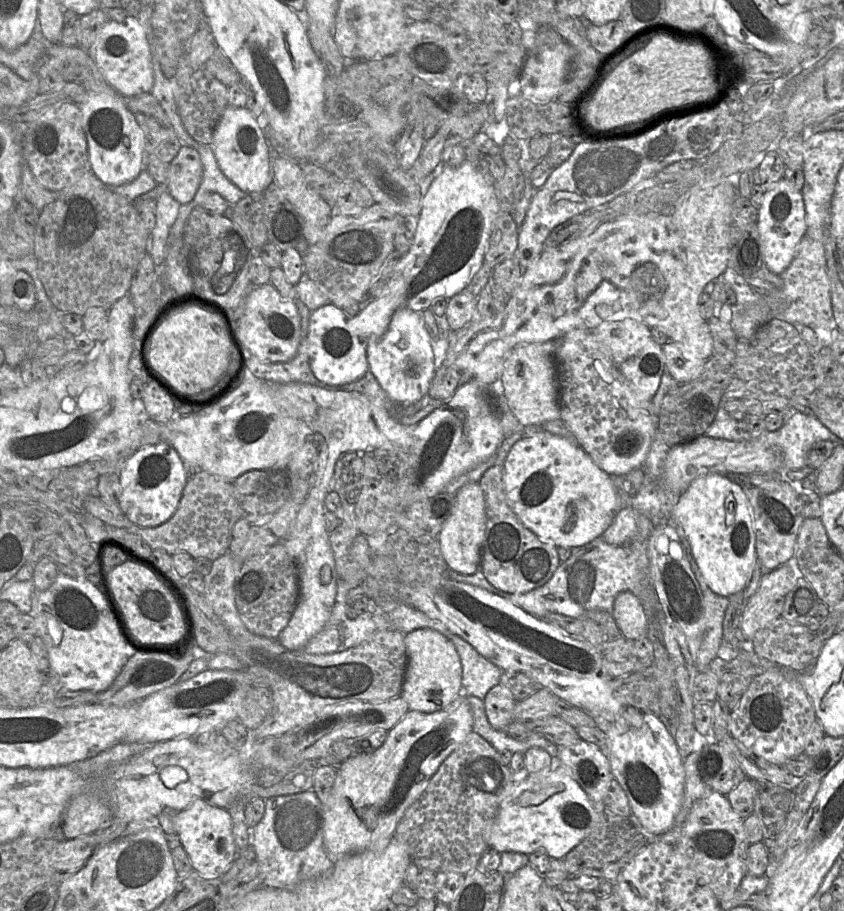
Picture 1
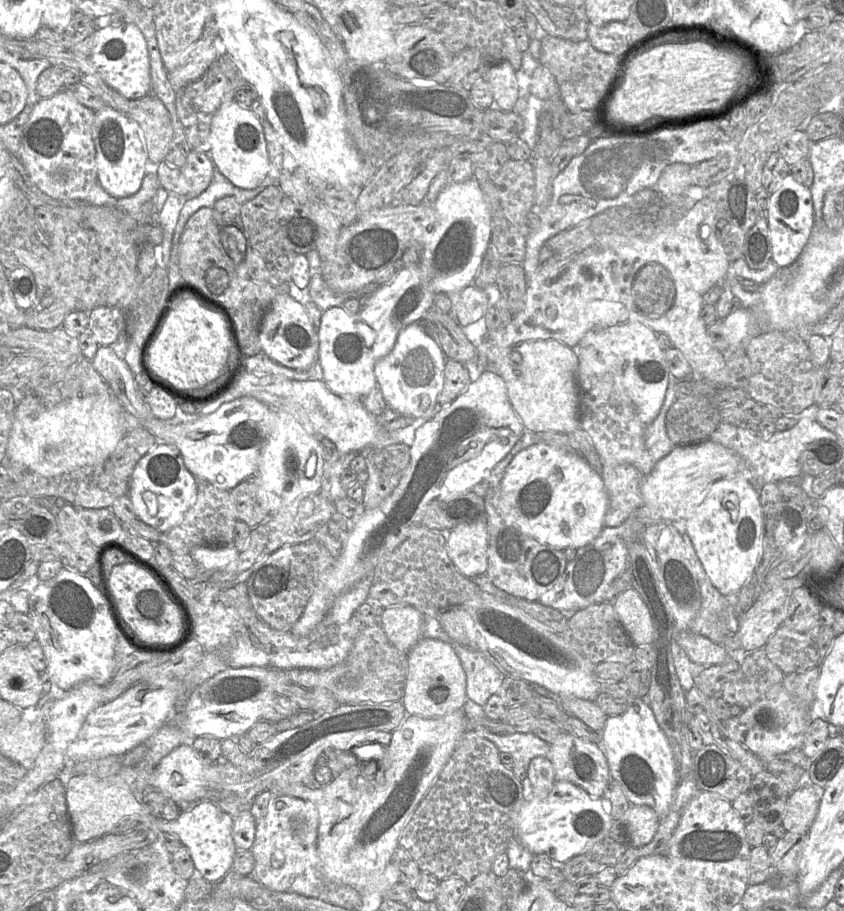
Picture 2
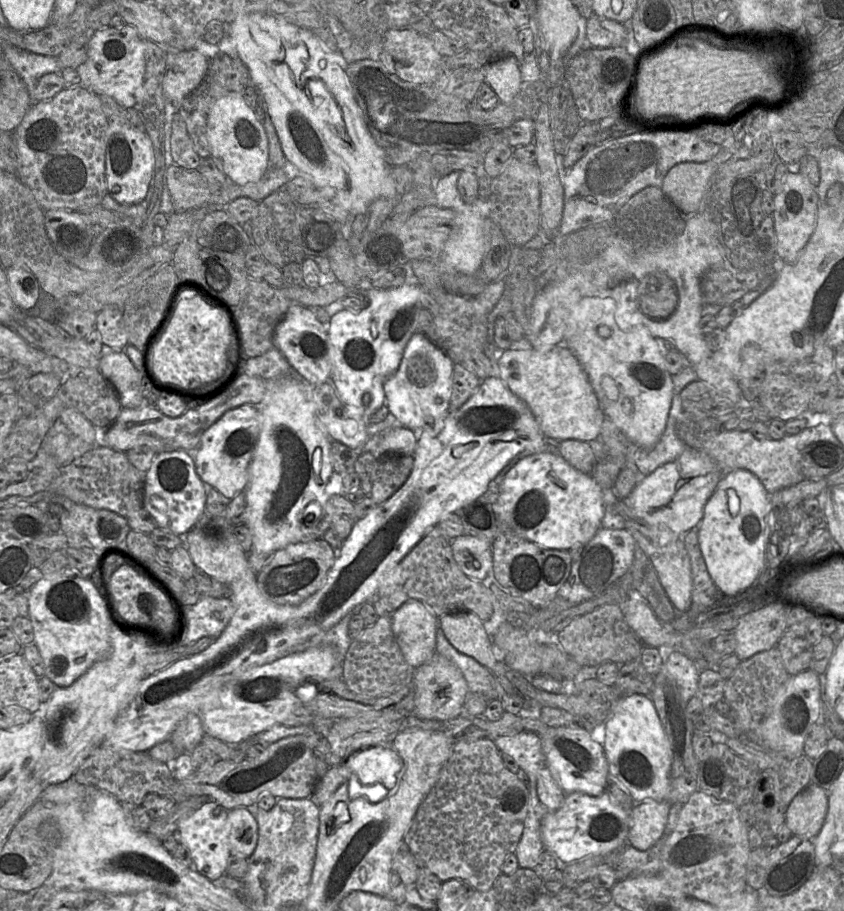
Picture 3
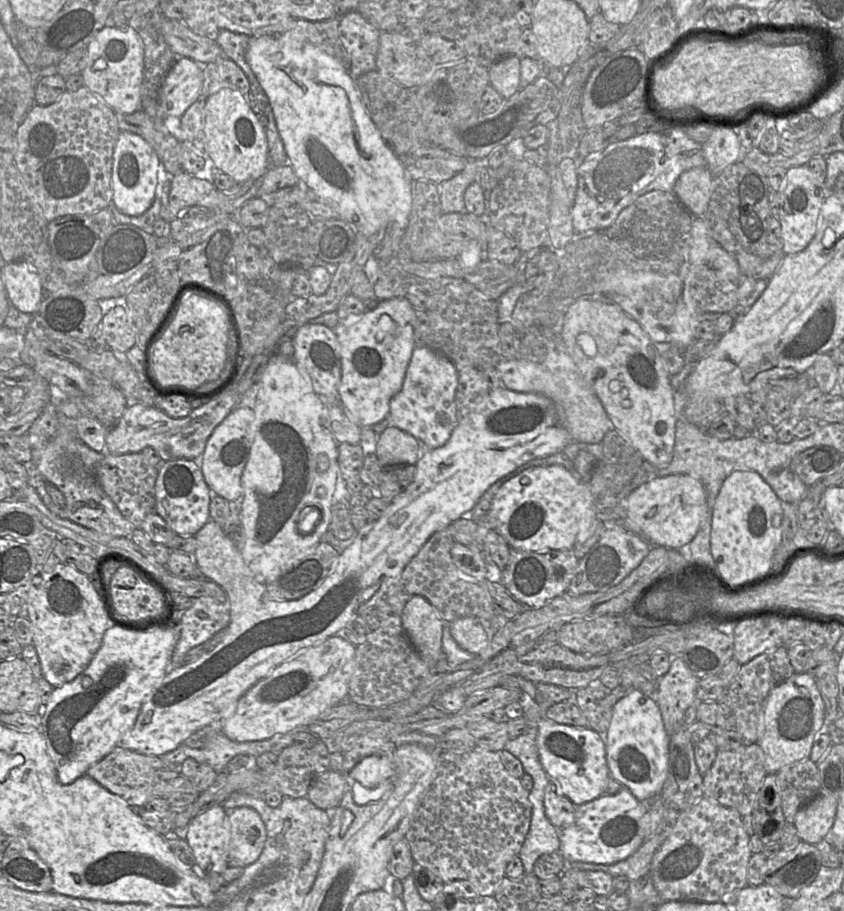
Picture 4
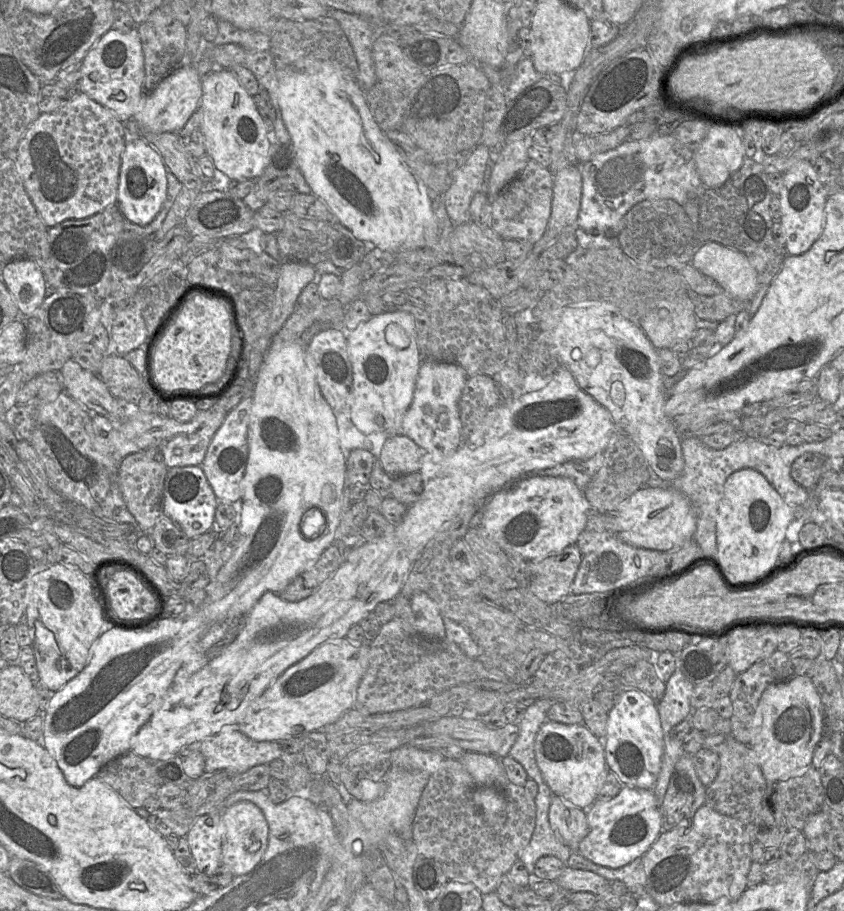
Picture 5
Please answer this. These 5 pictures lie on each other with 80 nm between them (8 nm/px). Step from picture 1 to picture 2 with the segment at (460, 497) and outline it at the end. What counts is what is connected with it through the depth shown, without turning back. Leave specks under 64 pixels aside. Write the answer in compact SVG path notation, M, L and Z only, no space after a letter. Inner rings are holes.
M487 521L461 523L447 532L447 550L453 564L468 578L486 574L488 567Z

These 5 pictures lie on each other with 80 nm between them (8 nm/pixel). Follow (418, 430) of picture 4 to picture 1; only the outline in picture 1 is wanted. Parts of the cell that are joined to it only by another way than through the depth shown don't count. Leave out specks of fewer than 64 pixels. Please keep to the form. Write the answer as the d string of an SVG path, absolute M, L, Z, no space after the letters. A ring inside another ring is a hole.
M402 307L392 316L388 329L376 343L367 347L369 371L389 398L414 403L428 394L436 367L429 335L419 312Z

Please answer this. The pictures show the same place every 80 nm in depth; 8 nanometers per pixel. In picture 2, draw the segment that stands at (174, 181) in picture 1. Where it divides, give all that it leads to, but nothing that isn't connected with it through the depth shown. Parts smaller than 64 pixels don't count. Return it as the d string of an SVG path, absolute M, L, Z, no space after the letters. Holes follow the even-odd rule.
M192 150L186 164L180 169L181 174L186 182L186 198L195 198L201 194L210 185L216 168L209 154Z

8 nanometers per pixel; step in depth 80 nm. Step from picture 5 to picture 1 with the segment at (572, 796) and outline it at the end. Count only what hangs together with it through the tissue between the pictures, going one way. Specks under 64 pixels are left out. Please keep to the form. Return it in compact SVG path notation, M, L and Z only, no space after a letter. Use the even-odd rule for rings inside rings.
M580 739L573 745L559 747L558 762L594 804L603 804L613 775L609 759L599 747Z

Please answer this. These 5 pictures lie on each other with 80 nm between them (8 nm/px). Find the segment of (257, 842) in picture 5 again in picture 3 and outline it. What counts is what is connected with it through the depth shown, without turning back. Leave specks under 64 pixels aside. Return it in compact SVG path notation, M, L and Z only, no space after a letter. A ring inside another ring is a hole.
M246 807L228 811L230 822L230 853L249 858L257 845L258 824L255 816Z

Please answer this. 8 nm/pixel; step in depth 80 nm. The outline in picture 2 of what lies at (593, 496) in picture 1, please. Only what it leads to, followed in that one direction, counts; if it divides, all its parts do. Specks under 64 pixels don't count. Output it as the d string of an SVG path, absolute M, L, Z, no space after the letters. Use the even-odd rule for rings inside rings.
M542 441L512 458L500 493L504 511L525 534L562 551L591 543L605 527L609 497L602 476L580 455Z

